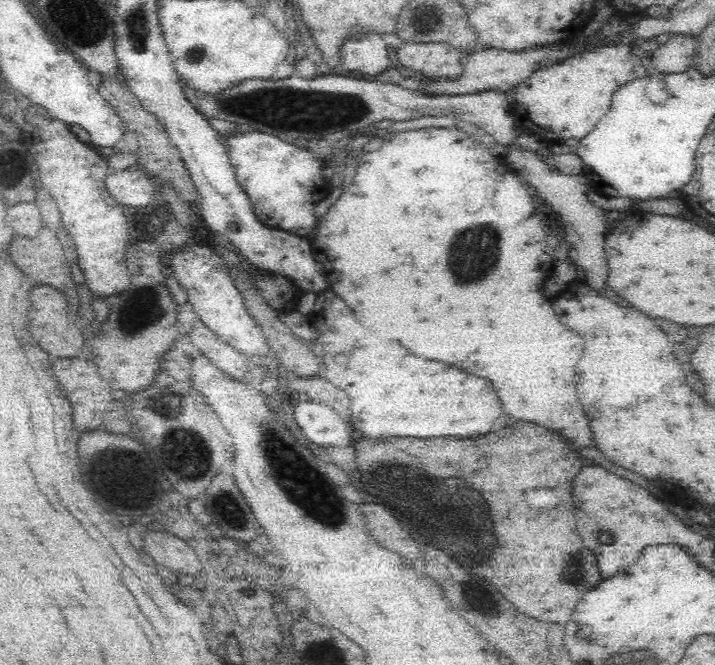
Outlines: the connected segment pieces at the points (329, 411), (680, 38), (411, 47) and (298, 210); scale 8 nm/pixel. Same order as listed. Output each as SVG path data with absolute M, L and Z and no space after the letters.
M308 398L302 401L302 408L314 426L300 426L306 438L316 446L350 446L352 432L350 426L338 413L325 403L312 402Z
M674 35L667 44L651 52L651 62L661 74L684 74L692 68L697 42L689 35Z
M401 42L396 48L398 62L426 80L441 77L460 77L465 53L447 43L428 44Z
M256 131L230 134L223 137L223 142L238 185L246 191L258 220L270 228L298 236L310 234L316 224L316 200L322 200L328 194L320 175L323 168L318 159L308 149L301 149L293 143L286 144L281 138Z

